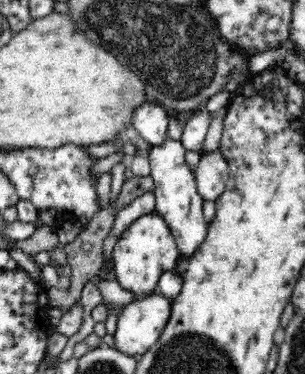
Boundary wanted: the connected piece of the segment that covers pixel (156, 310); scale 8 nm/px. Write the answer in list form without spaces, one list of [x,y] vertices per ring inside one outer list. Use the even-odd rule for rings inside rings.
[[[157,293],[136,299],[120,308],[116,329],[112,335],[114,348],[120,353],[125,353],[133,358],[137,355],[145,355],[153,347],[153,344],[157,343],[165,324],[169,321],[169,315],[171,315],[170,300],[166,296]]]

